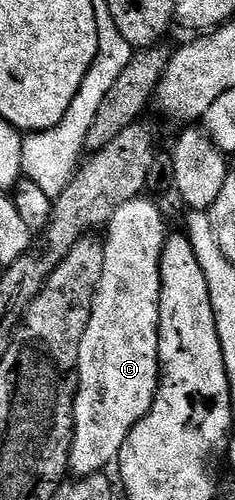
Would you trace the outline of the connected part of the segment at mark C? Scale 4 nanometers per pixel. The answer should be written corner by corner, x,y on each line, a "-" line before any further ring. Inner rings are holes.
136,199
117,207
113,219
105,226
107,237
103,241
105,251
105,271
101,271
101,283
95,289
93,307
89,315
89,327
85,327
85,335
81,339
81,351
79,352
79,388
75,391
75,430
71,440
71,460
69,469
76,478
88,477
94,473
102,473
108,467
107,464
118,458
125,439
133,431
135,424
151,409
155,393
159,390
159,300
161,299
161,251
169,236
169,228
163,222
163,213
151,201

